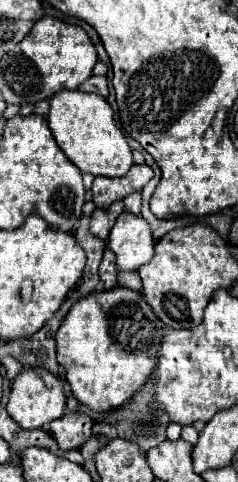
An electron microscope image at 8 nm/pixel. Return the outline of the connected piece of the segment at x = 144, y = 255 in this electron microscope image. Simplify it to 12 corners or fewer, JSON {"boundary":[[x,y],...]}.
{"boundary":[[122,212],[108,248],[118,270],[138,270],[154,258],[150,224]]}

